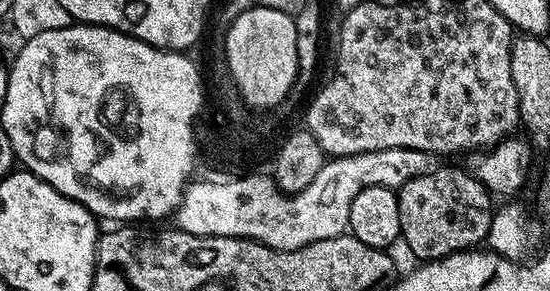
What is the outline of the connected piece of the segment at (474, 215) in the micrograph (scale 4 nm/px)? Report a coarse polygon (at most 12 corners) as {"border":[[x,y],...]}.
{"border":[[431,169],[398,187],[400,238],[418,260],[487,241],[491,191]]}

